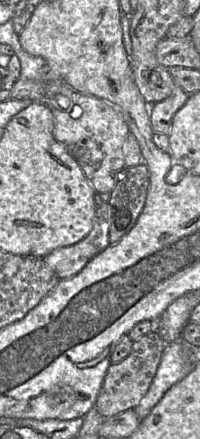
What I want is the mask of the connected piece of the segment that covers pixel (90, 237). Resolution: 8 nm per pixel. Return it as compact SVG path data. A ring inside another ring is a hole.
M101 203L96 208L92 230L85 238L73 245L57 248L44 256L45 262L60 279L67 279L79 273L94 256L110 245L109 216L109 203Z

